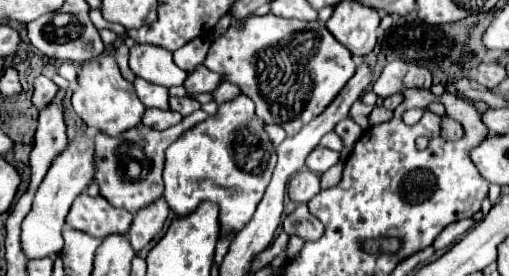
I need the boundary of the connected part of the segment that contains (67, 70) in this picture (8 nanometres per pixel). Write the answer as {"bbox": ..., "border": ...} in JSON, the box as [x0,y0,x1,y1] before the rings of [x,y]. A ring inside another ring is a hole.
{"bbox":[58,63,78,87],"border":[[[64,63],[59,67],[58,73],[63,78],[67,79],[70,85],[75,85],[75,87],[78,85],[77,84],[77,75],[78,75],[77,66],[70,63]]]}

